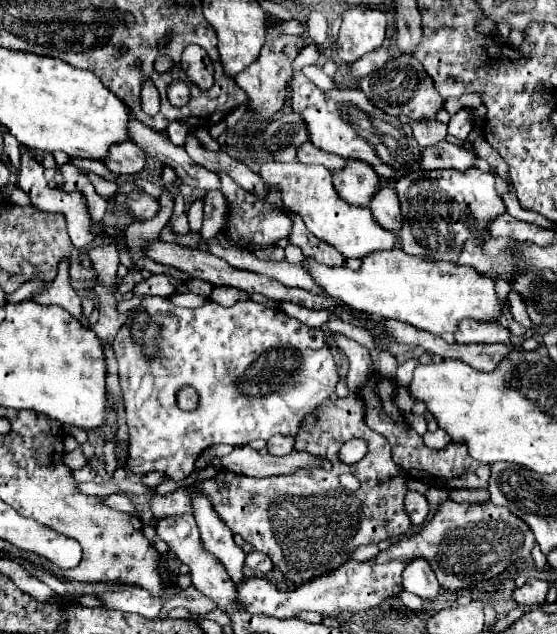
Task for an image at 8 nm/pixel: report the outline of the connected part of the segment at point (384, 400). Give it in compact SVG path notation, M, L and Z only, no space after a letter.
M375 377L373 381L369 381L367 389L365 385L359 389L359 397L365 403L365 423L369 429L381 433L383 437L387 437L391 451L393 451L393 461L415 481L421 481L425 485L431 487L439 487L439 489L487 489L489 485L489 475L491 475L491 465L489 463L477 463L473 461L473 457L469 457L465 443L447 443L443 449L431 449L423 443L423 437L413 431L401 409L395 405L395 391L397 391L397 383L393 379L383 377L383 389L377 389L377 385L381 383L381 377Z

